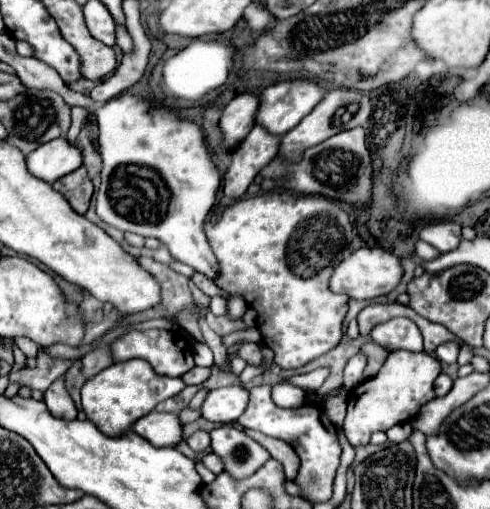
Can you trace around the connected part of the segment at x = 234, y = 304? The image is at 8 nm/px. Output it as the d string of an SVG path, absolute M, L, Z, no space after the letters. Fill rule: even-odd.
M227 295L227 317L233 321L243 319L247 311L247 301L241 295Z

